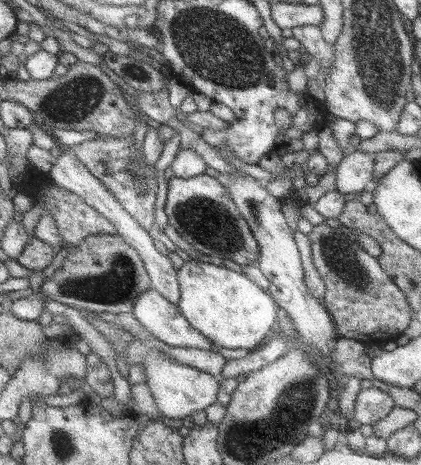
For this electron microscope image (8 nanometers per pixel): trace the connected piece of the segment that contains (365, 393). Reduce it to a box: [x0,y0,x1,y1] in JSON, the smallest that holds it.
[350,385,395,426]

